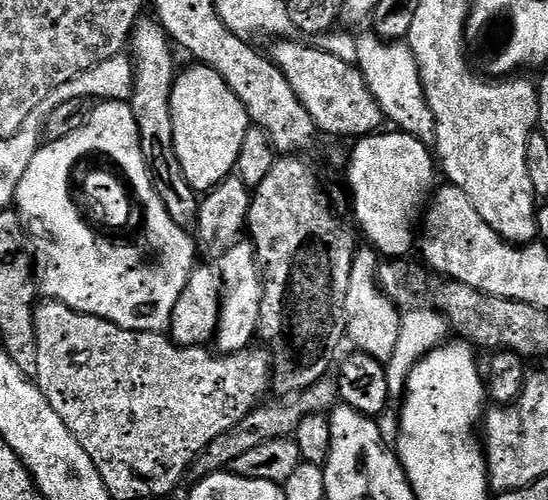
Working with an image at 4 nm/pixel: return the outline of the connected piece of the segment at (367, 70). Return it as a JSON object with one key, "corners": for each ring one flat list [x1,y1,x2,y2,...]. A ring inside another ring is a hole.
{"corners":[[365,32,356,42,354,62,360,67,374,100,378,100,385,119,389,123,393,122,397,131,412,134,419,142,435,143,434,116,430,112,430,104,426,104,426,92,422,88,418,60,414,60,407,41,384,42,378,35]]}

